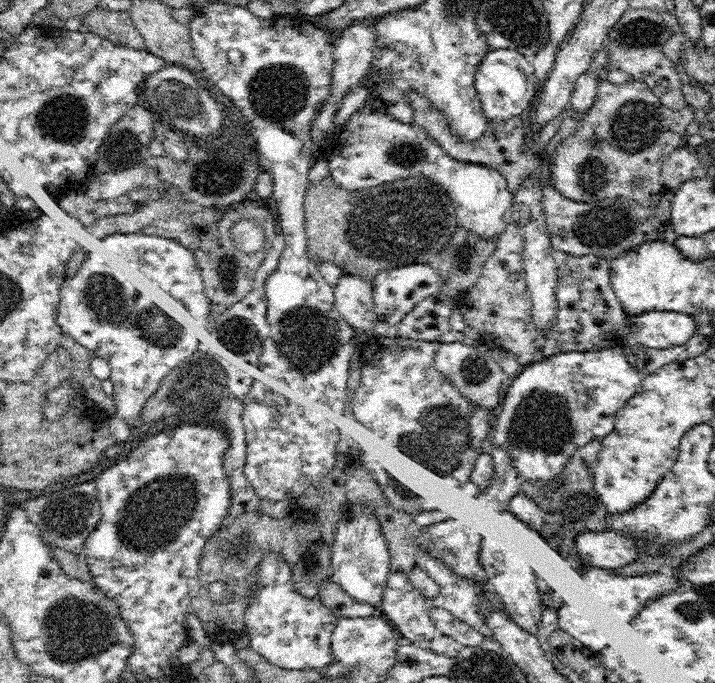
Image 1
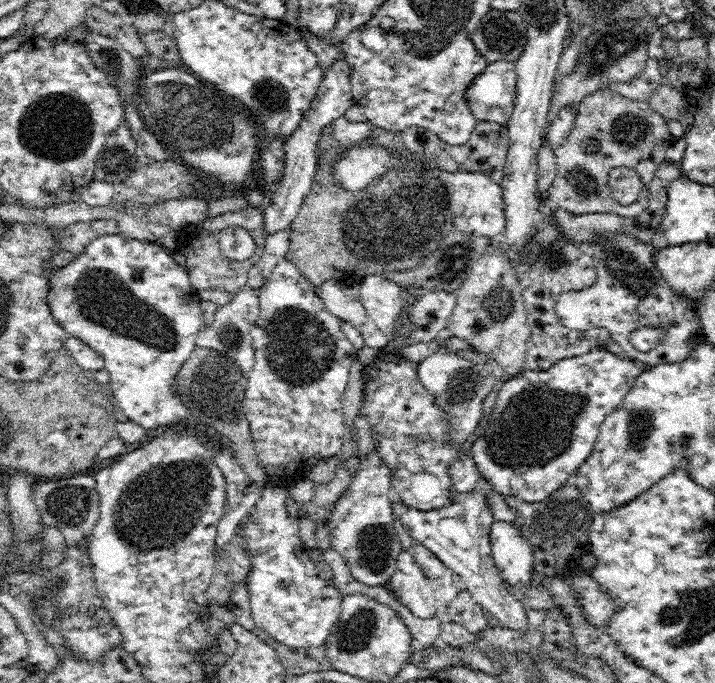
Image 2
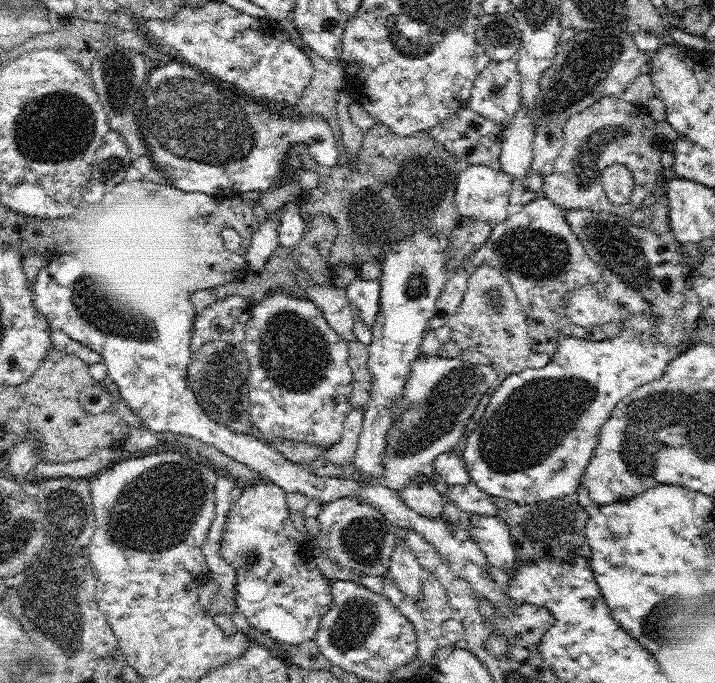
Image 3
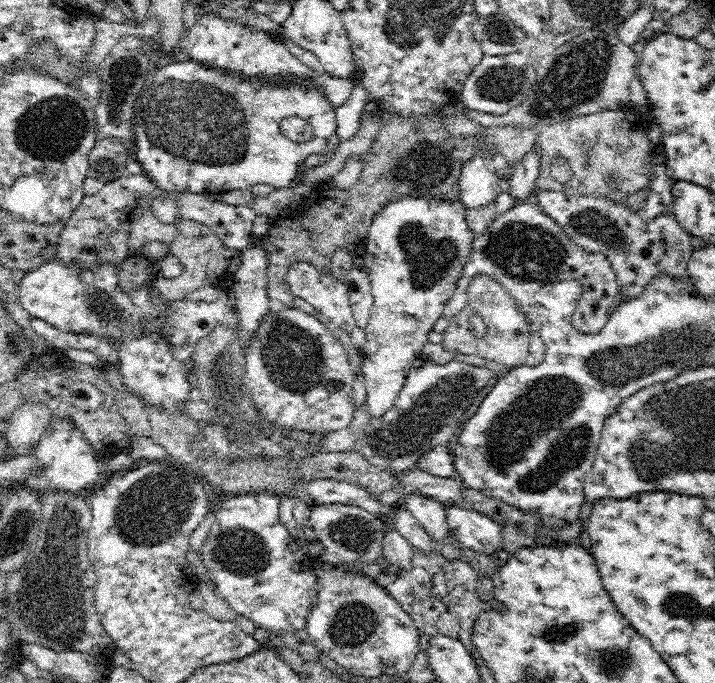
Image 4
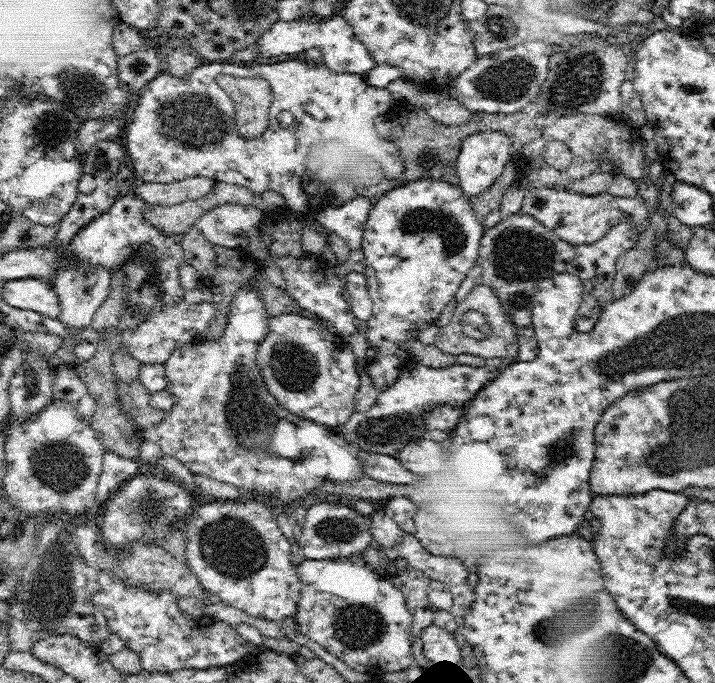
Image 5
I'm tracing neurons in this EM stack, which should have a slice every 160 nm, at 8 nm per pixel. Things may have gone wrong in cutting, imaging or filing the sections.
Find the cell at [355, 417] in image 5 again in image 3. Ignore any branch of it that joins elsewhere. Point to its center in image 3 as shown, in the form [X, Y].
[442, 393]

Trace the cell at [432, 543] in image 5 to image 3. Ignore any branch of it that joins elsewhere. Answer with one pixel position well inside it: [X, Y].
[422, 496]

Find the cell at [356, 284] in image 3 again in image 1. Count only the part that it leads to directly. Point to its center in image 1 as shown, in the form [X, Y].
[397, 291]

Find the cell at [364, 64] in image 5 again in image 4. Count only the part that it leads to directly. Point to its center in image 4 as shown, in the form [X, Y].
[315, 24]

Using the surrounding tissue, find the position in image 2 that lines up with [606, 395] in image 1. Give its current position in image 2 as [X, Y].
[598, 404]

